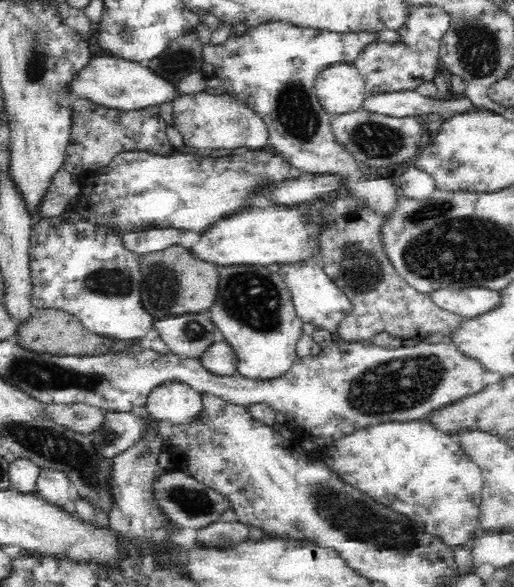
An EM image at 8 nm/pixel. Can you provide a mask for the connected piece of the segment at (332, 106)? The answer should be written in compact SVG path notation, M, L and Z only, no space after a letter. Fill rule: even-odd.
M333 64L316 79L316 94L323 109L332 116L363 107L366 87L359 70L351 64Z

